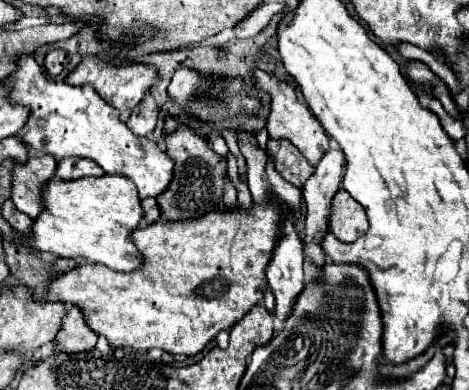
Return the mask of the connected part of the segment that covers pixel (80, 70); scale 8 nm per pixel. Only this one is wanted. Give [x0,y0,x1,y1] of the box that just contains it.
[66,50,156,122]

